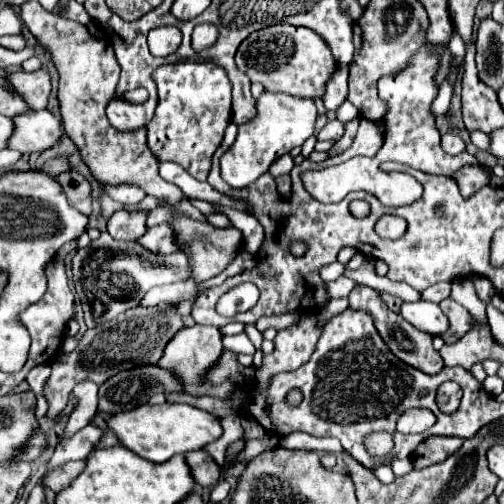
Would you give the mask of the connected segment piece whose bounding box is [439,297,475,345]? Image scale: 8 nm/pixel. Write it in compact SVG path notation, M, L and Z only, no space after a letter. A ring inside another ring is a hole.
M449 297L449 299L443 299L443 301L439 303L439 307L441 307L443 313L449 317L449 329L441 335L447 345L457 343L471 327L475 327L473 315L471 315L463 305L459 305L457 301L453 301L451 297Z

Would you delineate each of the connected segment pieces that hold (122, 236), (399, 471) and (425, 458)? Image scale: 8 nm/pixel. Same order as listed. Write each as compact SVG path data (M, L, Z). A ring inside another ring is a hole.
M115 211L107 221L107 231L117 241L137 241L145 233L145 213Z
M393 459L393 461L391 461L391 467L393 467L393 473L395 473L397 477L407 475L407 473L413 471L413 463L411 463L411 459L405 459L405 461L401 461L401 459Z
M429 437L429 439L425 439L417 447L417 451L413 455L415 469L421 469L421 467L427 467L427 465L435 465L435 463L445 461L461 445L463 445L463 439L457 439L457 437Z

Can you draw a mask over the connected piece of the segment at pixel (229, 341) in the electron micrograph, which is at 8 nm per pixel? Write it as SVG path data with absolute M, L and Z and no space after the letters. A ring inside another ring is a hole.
M239 333L239 335L233 335L233 337L225 337L223 345L225 345L225 349L229 349L233 353L249 353L249 355L255 353L255 345L251 343L251 339L245 333Z

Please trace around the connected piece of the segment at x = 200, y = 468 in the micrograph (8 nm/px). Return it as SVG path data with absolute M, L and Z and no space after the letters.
M191 451L185 455L189 469L193 471L193 479L197 479L199 487L211 487L217 483L221 467L205 453L205 451Z

